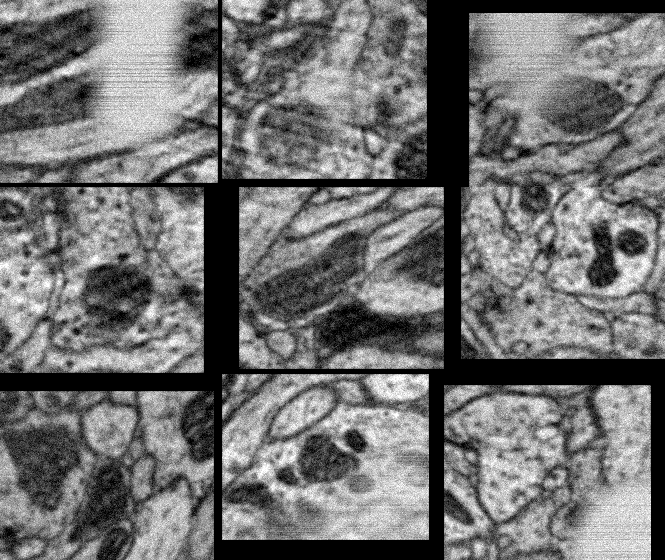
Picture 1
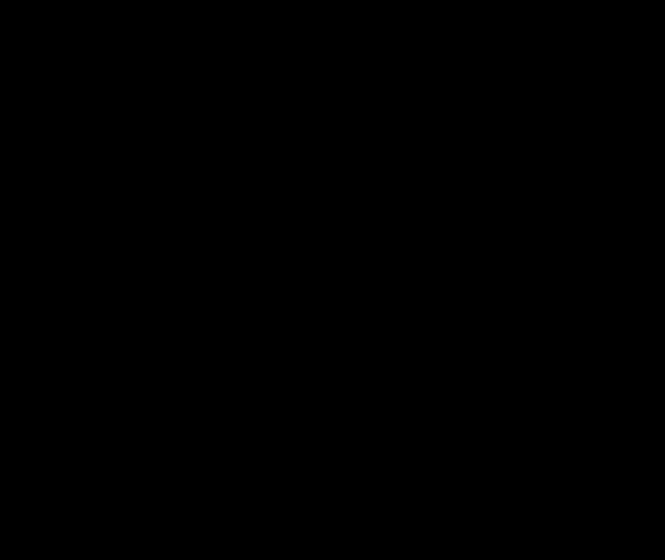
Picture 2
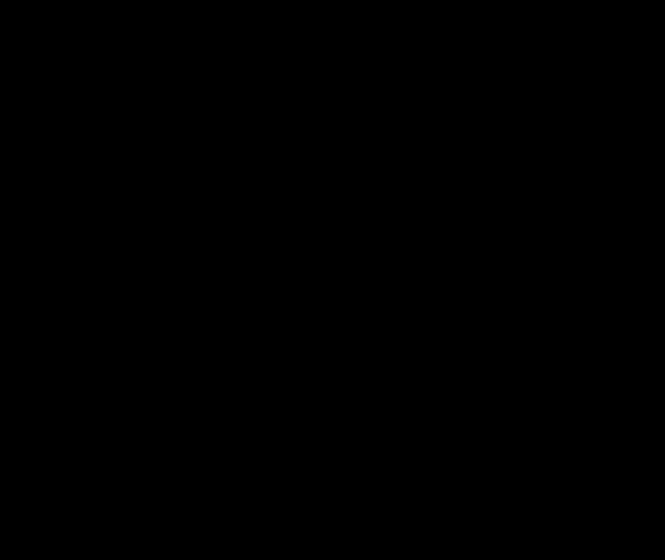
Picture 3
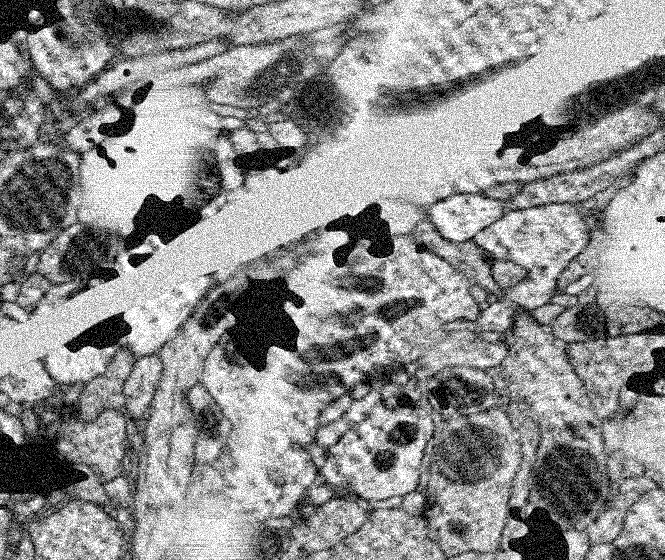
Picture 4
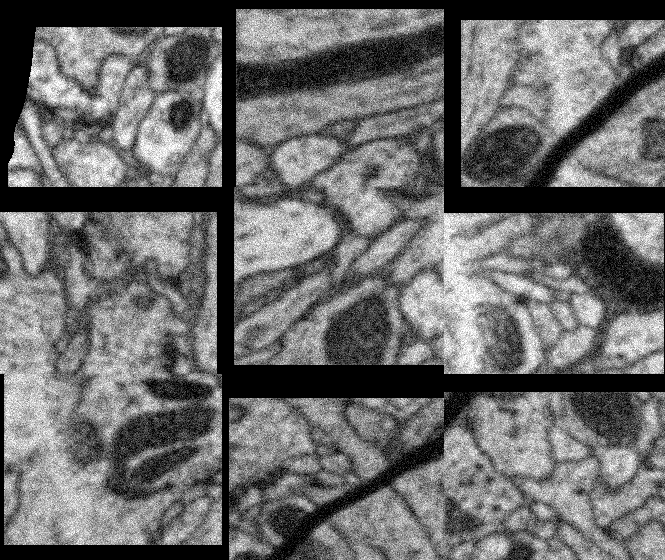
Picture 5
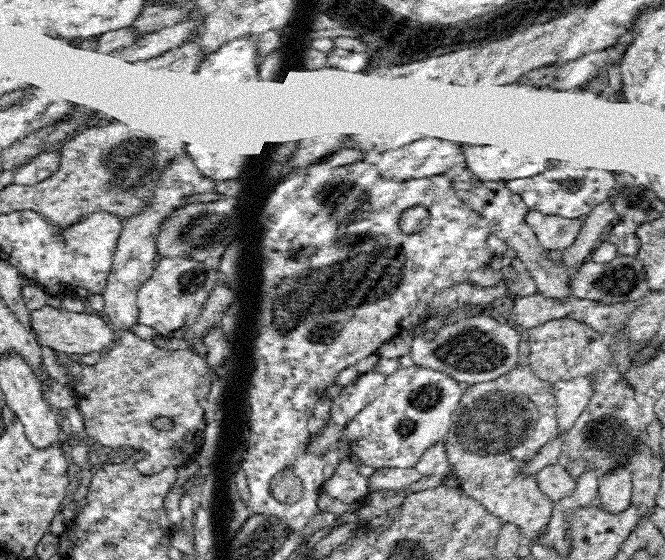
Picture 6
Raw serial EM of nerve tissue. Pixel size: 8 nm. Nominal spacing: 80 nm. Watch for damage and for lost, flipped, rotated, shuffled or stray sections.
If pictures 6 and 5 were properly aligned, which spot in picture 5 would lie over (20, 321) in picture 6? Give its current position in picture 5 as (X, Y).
(36, 154)

